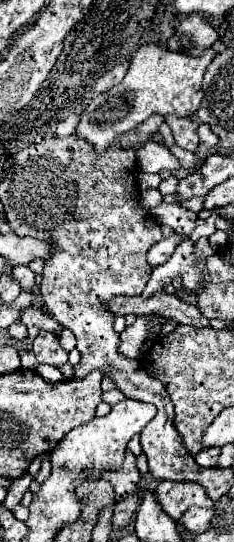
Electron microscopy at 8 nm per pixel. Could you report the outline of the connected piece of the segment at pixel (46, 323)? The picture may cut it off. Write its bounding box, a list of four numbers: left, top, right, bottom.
[20,308,62,344]

